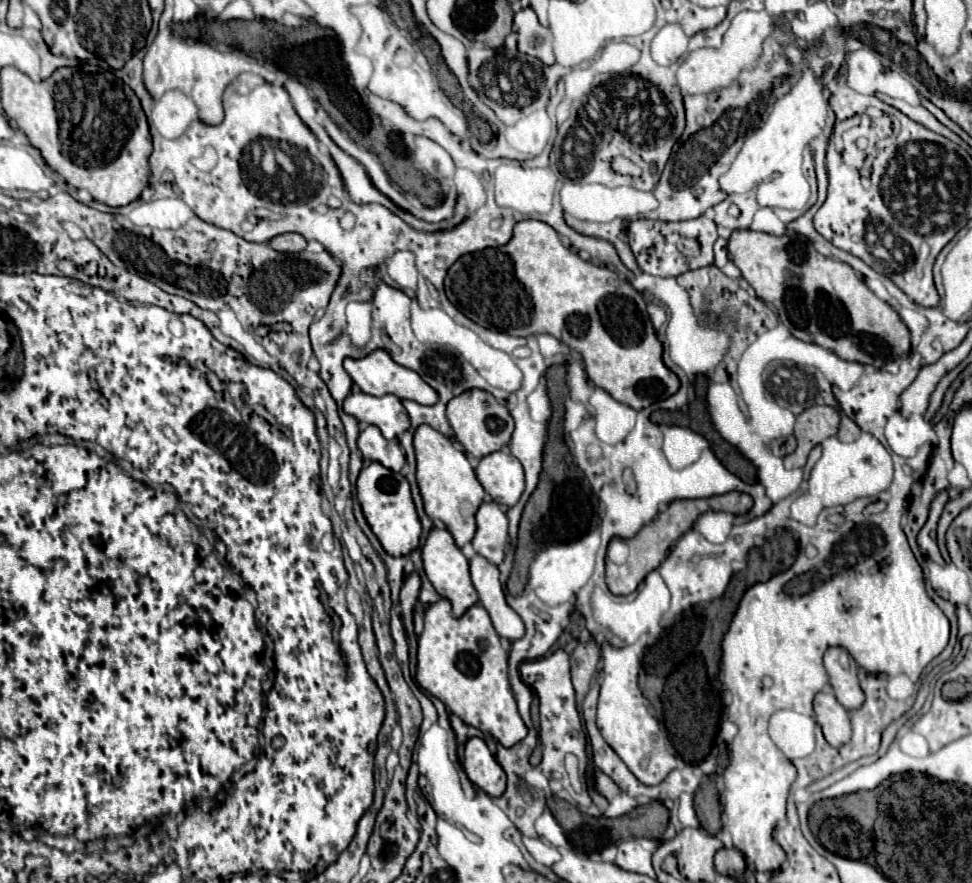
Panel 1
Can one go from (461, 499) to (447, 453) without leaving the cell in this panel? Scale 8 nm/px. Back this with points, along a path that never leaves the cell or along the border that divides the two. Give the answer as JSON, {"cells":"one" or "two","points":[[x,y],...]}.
{"cells":"one","points":[[451,476]]}

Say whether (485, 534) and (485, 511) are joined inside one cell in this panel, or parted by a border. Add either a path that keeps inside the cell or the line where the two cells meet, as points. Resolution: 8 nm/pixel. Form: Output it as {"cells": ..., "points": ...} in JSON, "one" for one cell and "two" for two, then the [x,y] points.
{"cells":"one","points":[[482,523]]}

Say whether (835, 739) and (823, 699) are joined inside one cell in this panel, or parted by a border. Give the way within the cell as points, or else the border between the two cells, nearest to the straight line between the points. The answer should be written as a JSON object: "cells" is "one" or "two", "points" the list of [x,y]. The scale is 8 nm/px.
{"cells":"one","points":[[833,719]]}

